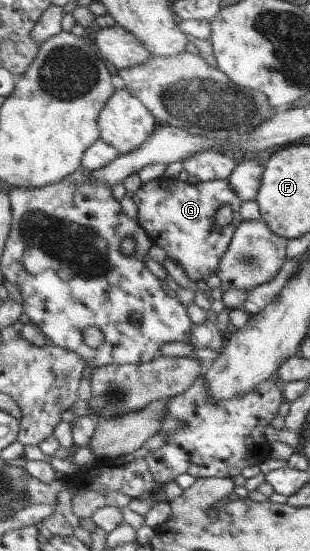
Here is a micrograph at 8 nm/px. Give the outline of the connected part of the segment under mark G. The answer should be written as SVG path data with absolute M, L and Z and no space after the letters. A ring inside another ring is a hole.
M164 175L142 184L133 193L132 199L138 209L136 219L139 227L144 229L148 239L161 247L168 258L176 260L186 270L186 276L197 283L207 281L226 253L233 233L243 221L239 213L241 199L230 189L227 180L199 181L195 185L186 181L166 178ZM223 205L230 205L233 219L225 227L216 225L216 212Z

